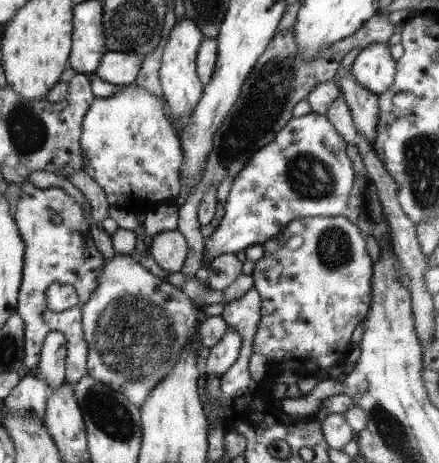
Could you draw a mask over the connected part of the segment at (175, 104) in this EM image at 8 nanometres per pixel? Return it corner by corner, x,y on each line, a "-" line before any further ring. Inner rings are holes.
183,16
169,32
169,38
163,48
158,79
161,84
162,97
167,105
166,113
178,122
181,127
187,118
186,115
195,107
202,94
204,87
196,76
196,51
199,42
203,39
198,27

